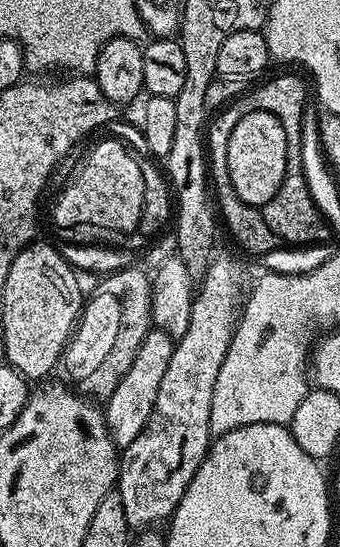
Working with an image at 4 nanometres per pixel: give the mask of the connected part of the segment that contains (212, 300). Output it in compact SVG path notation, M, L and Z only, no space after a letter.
M212 258L198 288L189 313L189 329L180 339L175 340L173 357L169 357L169 365L161 377L161 386L157 388L157 401L153 401L153 413L149 413L145 429L141 429L141 433L137 433L134 441L122 448L119 456L117 493L121 497L121 506L125 508L125 521L129 521L133 529L151 529L170 520L181 497L185 497L185 489L189 489L189 481L193 481L201 461L207 456L213 442L211 430L213 385L217 385L221 361L225 361L225 353L229 353L235 325L239 322L241 314L239 282L243 279L242 269L233 260L219 258Z

